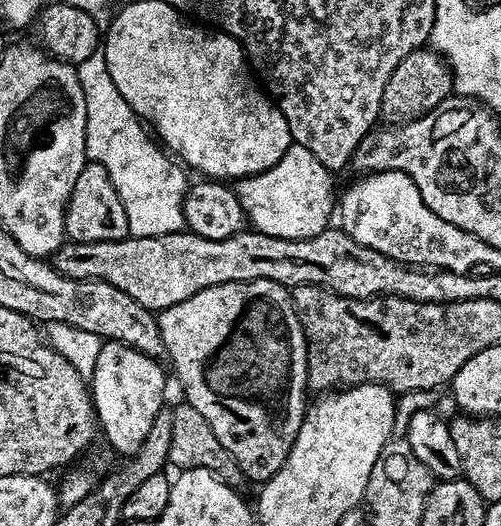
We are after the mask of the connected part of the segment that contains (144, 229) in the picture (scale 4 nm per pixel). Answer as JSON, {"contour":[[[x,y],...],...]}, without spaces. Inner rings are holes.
{"contour":[[[105,51],[93,52],[84,63],[77,65],[77,69],[86,107],[86,159],[108,170],[108,178],[112,178],[120,202],[124,202],[130,236],[159,236],[183,231],[186,228],[184,198],[188,187],[183,165],[167,155],[163,145],[148,131],[142,117],[124,102],[124,94],[116,90],[116,82],[112,82],[112,74],[108,74]]]}

